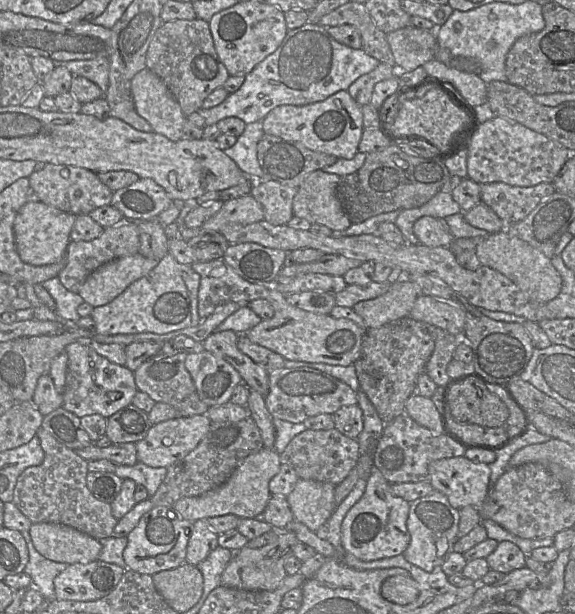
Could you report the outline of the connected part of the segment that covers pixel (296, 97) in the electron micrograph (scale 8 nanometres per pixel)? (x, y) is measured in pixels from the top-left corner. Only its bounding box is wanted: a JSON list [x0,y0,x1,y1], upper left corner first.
[198,22,380,180]

